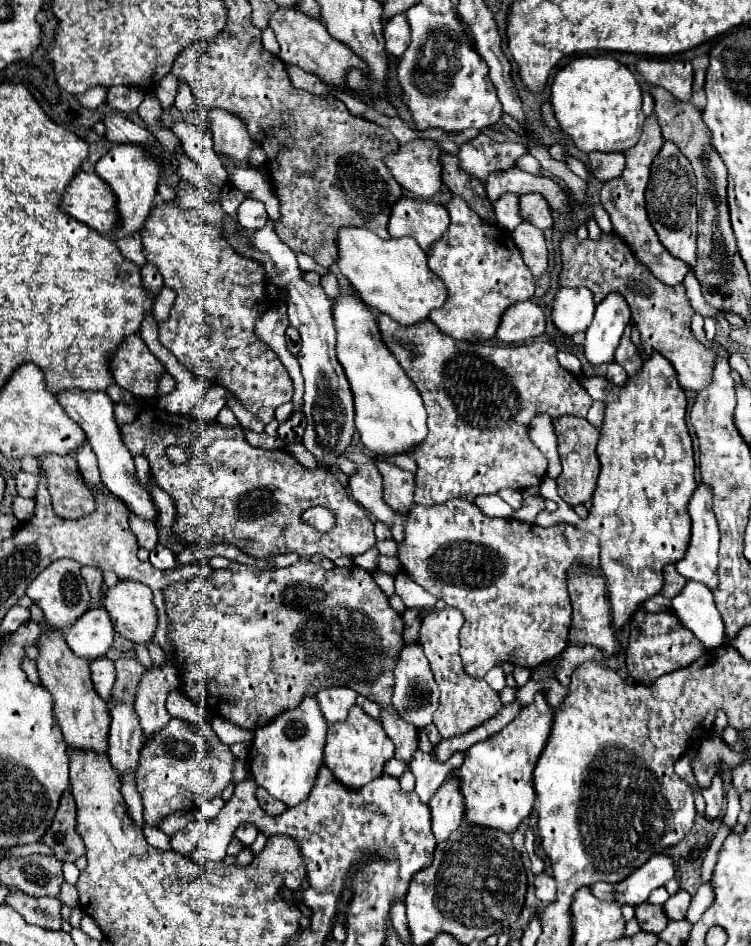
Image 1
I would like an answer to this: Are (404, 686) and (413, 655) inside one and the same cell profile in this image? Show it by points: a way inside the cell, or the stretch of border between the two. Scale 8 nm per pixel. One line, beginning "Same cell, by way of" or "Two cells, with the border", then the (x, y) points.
Same cell, by way of (401, 675)

